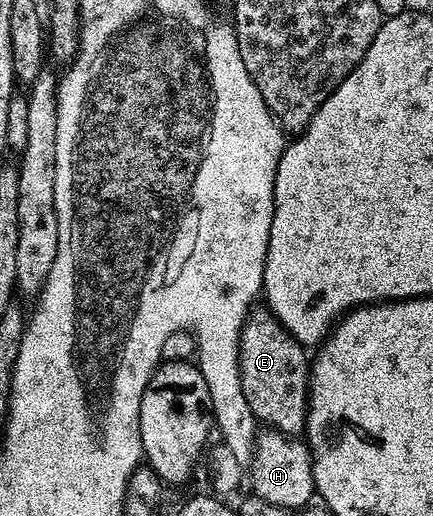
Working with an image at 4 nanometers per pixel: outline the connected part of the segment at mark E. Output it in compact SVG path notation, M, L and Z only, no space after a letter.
M255 308L248 313L239 339L241 390L256 421L290 438L306 429L310 363L305 352L304 345L296 342L268 309Z

